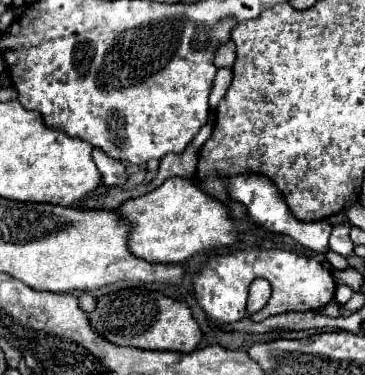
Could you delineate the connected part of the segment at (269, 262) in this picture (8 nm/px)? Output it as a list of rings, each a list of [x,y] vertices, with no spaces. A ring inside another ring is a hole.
[[[240,250],[228,256],[210,258],[202,272],[194,278],[194,290],[200,306],[204,312],[222,324],[237,322],[246,316],[246,300],[248,300],[248,286],[254,278],[264,278],[272,286],[272,296],[268,304],[252,314],[253,322],[261,322],[288,310],[316,310],[326,306],[334,298],[334,278],[330,270],[322,268],[320,262],[314,258],[306,258],[302,254],[294,254],[288,250]]]

